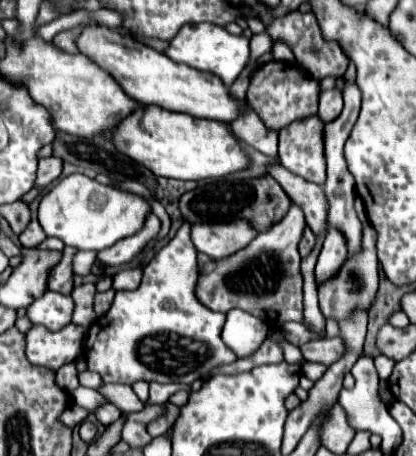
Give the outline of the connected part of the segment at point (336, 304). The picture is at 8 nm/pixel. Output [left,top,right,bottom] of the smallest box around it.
[317,222,379,322]

